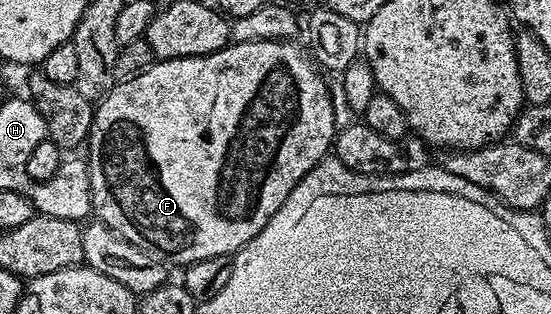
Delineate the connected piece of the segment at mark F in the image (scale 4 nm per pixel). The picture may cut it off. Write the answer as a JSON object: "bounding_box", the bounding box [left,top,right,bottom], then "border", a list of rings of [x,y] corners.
{"bounding_box":[87,39,338,265],"border":[[[267,39],[242,43],[233,41],[228,47],[210,55],[155,61],[143,73],[139,73],[139,77],[120,80],[96,104],[93,124],[89,130],[87,162],[91,177],[92,214],[115,233],[119,233],[119,237],[131,241],[131,245],[143,249],[166,265],[188,265],[195,261],[207,261],[207,257],[236,255],[239,248],[254,239],[259,229],[263,229],[263,225],[267,225],[267,221],[279,213],[279,205],[287,201],[287,193],[291,193],[291,189],[295,189],[295,185],[299,185],[299,181],[303,181],[303,177],[307,177],[307,173],[311,173],[311,169],[315,169],[315,165],[319,165],[319,161],[330,154],[338,132],[330,84],[325,81],[326,76],[318,70],[312,58],[302,48],[301,52],[296,45],[293,41]]]}

